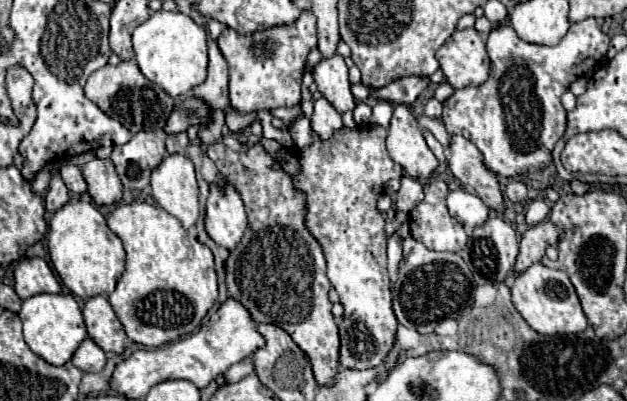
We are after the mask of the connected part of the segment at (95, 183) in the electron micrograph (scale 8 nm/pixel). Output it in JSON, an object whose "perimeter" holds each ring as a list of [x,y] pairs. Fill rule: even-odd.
{"perimeter":[[[96,158],[82,166],[82,174],[88,182],[88,194],[98,206],[116,204],[122,200],[122,182],[114,170],[114,164],[106,158]]]}

